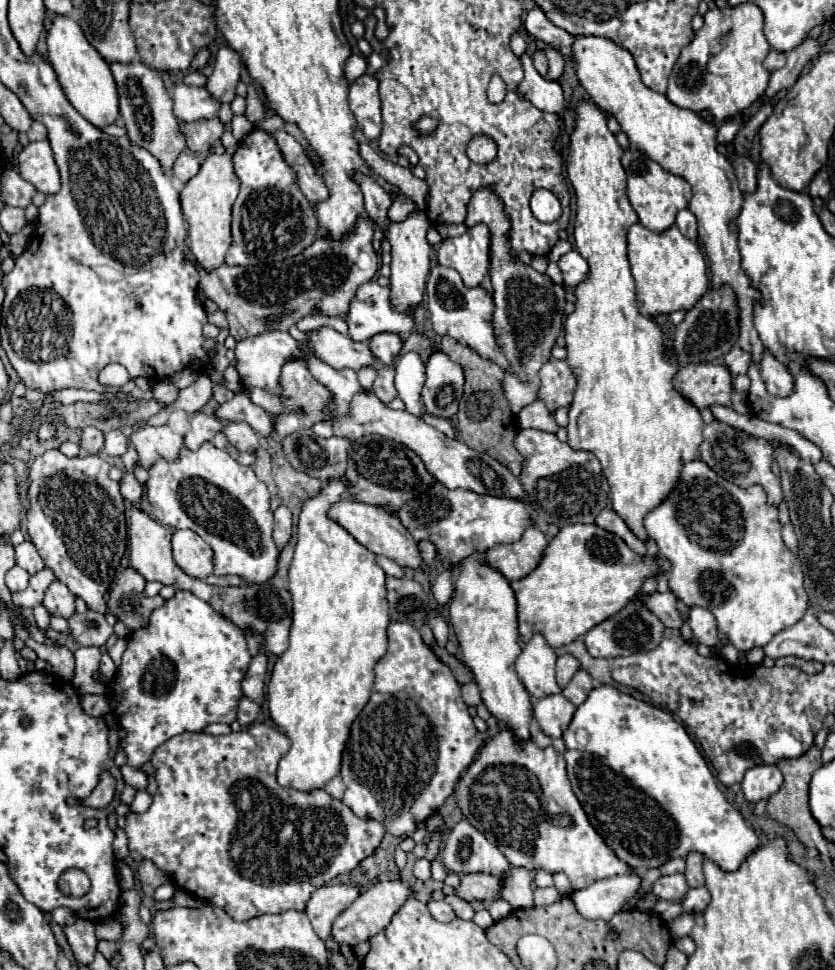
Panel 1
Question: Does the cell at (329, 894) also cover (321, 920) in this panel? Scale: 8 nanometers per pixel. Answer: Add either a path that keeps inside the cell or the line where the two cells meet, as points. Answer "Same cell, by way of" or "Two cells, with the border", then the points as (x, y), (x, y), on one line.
Same cell, by way of (324, 906)

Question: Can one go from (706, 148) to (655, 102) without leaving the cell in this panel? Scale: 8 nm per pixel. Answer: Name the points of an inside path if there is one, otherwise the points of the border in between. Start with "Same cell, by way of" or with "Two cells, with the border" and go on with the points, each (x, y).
Same cell, by way of (664, 106)

